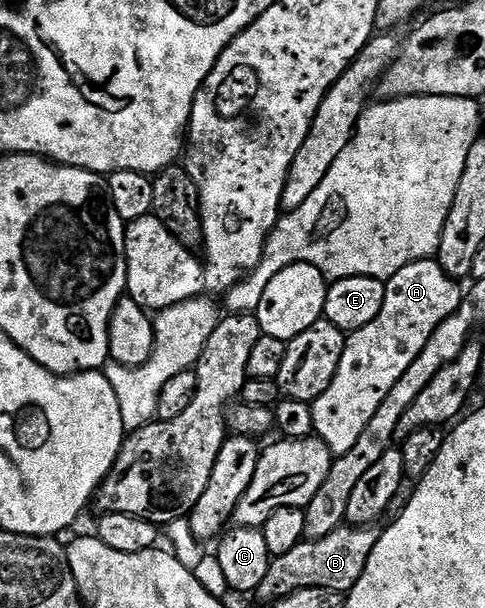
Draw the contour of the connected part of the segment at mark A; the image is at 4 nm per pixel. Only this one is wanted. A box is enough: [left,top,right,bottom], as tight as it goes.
[312,259,464,457]

